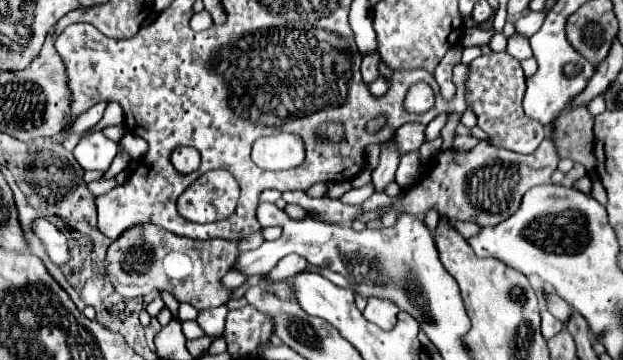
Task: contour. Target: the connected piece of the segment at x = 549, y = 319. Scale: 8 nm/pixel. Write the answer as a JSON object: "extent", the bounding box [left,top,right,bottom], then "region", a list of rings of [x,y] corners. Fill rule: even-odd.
{"extent":[542,311,562,339],"region":[[[542,311],[542,335],[546,337],[546,339],[550,339],[550,337],[554,337],[556,333],[560,333],[562,331],[562,321],[558,321],[552,313],[548,313],[548,311]]]}

